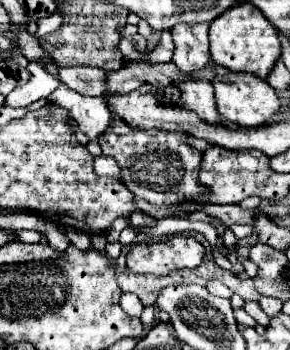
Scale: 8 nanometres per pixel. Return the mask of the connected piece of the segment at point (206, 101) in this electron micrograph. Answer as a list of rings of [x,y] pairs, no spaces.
[[[186,77],[184,81],[178,79],[174,83],[180,89],[180,99],[176,103],[178,107],[194,111],[200,119],[208,123],[216,123],[220,115],[216,113],[216,107],[214,107],[214,87],[210,81]]]

